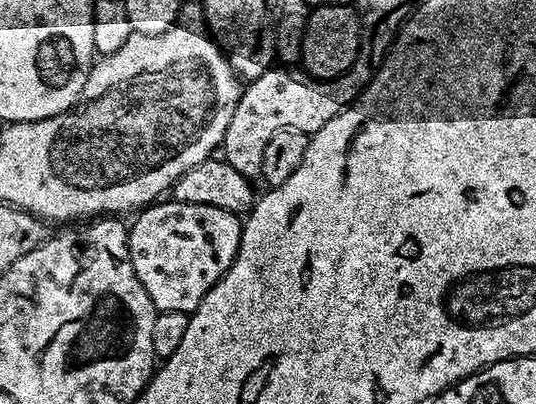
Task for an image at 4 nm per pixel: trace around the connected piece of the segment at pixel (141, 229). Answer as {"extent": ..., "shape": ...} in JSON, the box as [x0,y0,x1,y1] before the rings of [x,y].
{"extent":[128,198,243,314],"shape":[[[174,198],[167,200],[166,204],[154,202],[140,209],[132,217],[133,224],[131,220],[128,225],[131,266],[135,266],[135,274],[139,282],[143,282],[143,290],[147,290],[157,312],[192,314],[201,305],[206,294],[224,278],[225,271],[235,262],[241,245],[243,224],[237,214],[217,209],[215,206],[188,204],[186,201],[177,201]]]}

